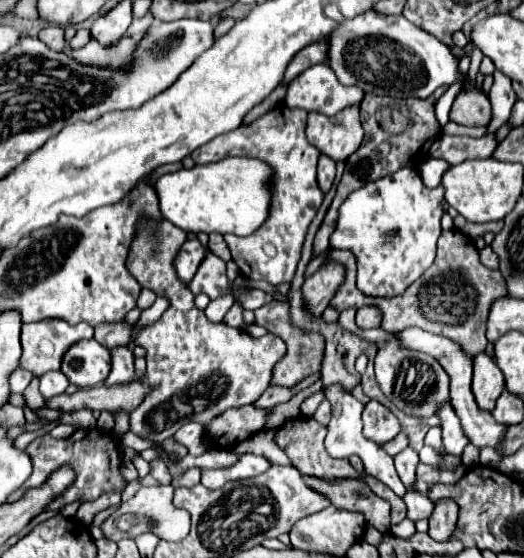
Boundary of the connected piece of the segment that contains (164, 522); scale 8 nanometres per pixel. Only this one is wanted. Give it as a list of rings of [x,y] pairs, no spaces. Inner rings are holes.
[[[167,484],[167,486],[155,486],[155,488],[139,488],[139,492],[123,502],[103,524],[101,524],[101,532],[107,540],[121,540],[121,538],[131,538],[135,532],[141,534],[141,532],[149,532],[149,522],[153,522],[153,534],[157,534],[159,538],[163,540],[169,540],[169,542],[179,542],[183,540],[187,534],[189,534],[189,514],[185,510],[179,510],[179,508],[173,508],[171,504],[171,498],[173,498],[173,486]],[[123,514],[131,514],[135,518],[135,526],[131,526],[131,530],[123,532],[117,528],[117,520],[123,516]],[[145,518],[147,518],[147,524],[145,524]]]

